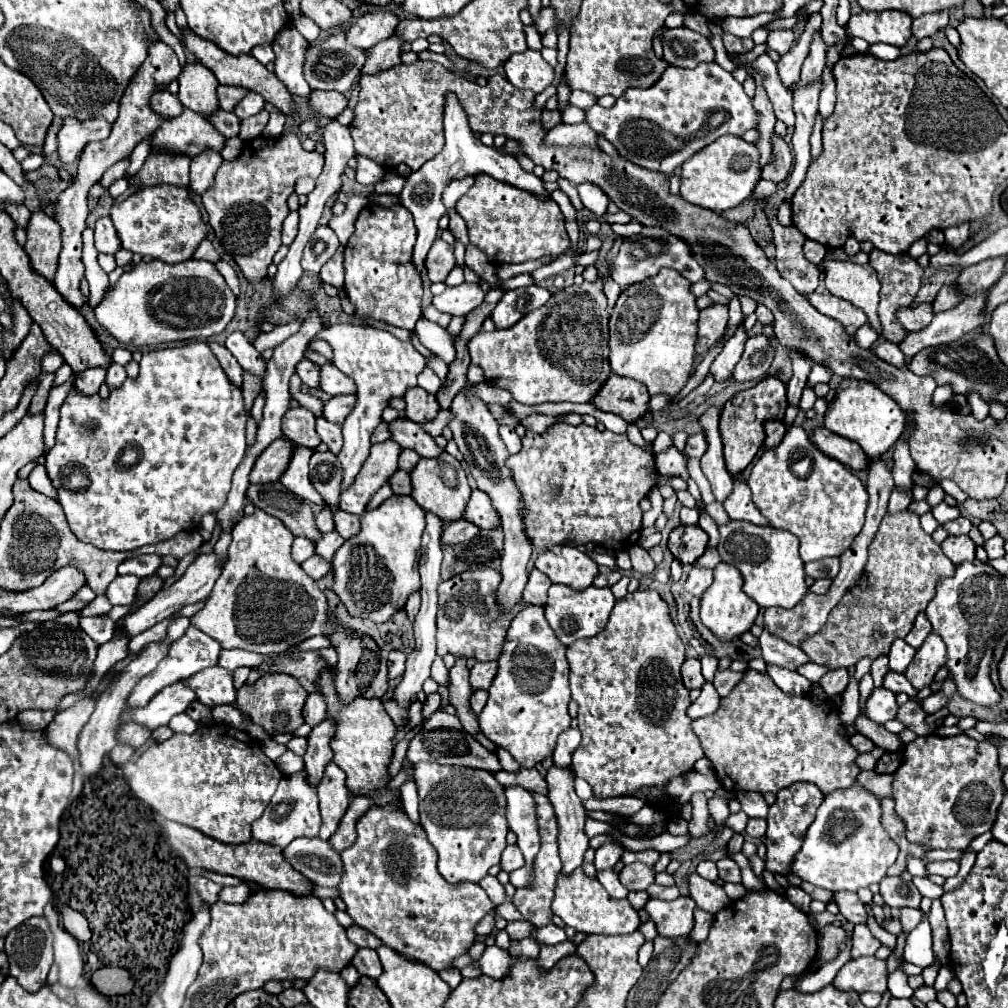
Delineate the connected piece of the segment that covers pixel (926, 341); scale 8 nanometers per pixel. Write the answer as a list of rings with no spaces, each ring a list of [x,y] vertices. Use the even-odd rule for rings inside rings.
[[[972,295],[966,297],[962,303],[952,307],[950,311],[942,311],[934,315],[932,323],[920,331],[910,331],[906,337],[898,343],[898,349],[912,357],[914,353],[922,351],[924,347],[932,347],[936,343],[950,343],[958,341],[964,333],[976,329],[986,319],[980,315],[984,307],[984,295]]]

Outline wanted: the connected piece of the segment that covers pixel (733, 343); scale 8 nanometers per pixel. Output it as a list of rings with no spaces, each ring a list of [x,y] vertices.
[[[738,325],[738,329],[734,331],[734,335],[724,343],[722,351],[718,353],[718,357],[714,359],[710,373],[716,377],[716,381],[726,381],[730,377],[730,371],[736,367],[740,355],[742,355],[742,347],[748,339],[748,331],[744,325]]]

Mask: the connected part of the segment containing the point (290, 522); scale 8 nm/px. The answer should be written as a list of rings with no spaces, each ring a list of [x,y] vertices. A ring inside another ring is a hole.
[[[280,481],[266,485],[250,485],[246,495],[258,509],[268,511],[270,515],[274,513],[292,531],[294,537],[306,537],[312,543],[318,543],[322,539],[310,503],[298,499],[298,495],[294,495],[292,491],[286,491]]]

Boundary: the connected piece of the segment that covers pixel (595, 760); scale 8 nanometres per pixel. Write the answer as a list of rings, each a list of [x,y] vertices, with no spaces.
[[[638,589],[618,599],[608,625],[594,637],[572,643],[566,651],[570,665],[570,689],[572,699],[578,703],[578,729],[582,743],[572,755],[572,771],[590,783],[596,797],[624,797],[638,787],[656,787],[654,795],[648,797],[650,805],[660,809],[670,807],[670,797],[658,791],[670,777],[692,771],[694,761],[704,757],[698,737],[694,735],[686,715],[690,705],[688,689],[682,685],[680,667],[686,659],[684,643],[676,633],[670,617],[668,603],[654,589]]]

